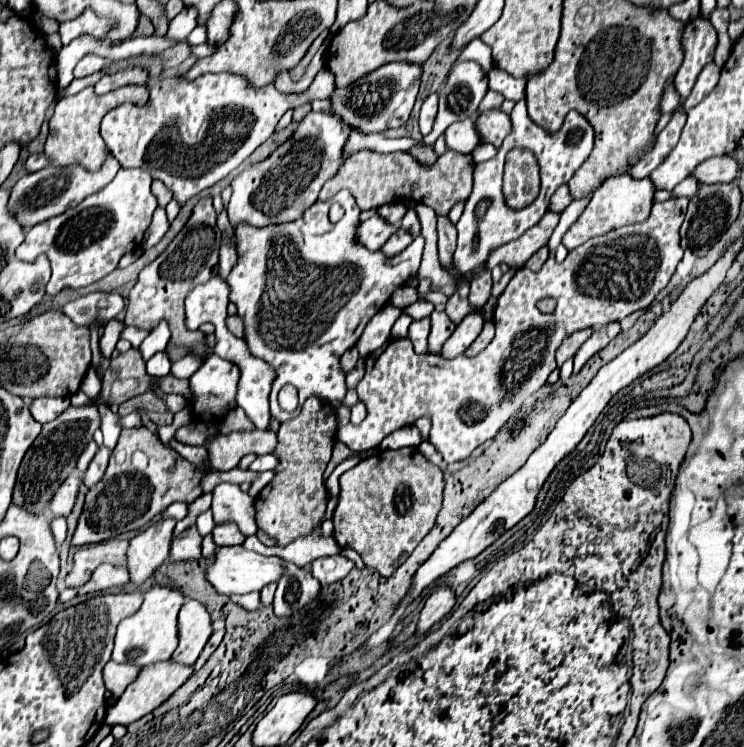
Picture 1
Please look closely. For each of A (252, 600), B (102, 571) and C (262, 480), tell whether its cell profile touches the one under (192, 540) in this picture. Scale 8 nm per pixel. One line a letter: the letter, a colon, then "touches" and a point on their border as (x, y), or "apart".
A: apart
B: apart
C: apart

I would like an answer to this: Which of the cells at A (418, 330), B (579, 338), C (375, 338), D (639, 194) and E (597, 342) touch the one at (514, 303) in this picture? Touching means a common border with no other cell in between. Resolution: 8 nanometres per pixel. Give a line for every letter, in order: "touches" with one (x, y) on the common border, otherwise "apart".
A: touches (414, 349)
B: touches (564, 339)
C: touches (378, 347)
D: touches (614, 229)
E: touches (605, 324)

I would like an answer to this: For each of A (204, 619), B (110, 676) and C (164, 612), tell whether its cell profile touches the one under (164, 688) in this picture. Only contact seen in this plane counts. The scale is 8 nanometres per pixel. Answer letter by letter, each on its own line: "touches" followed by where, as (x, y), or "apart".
A: touches (181, 662)
B: touches (128, 683)
C: touches (155, 662)

